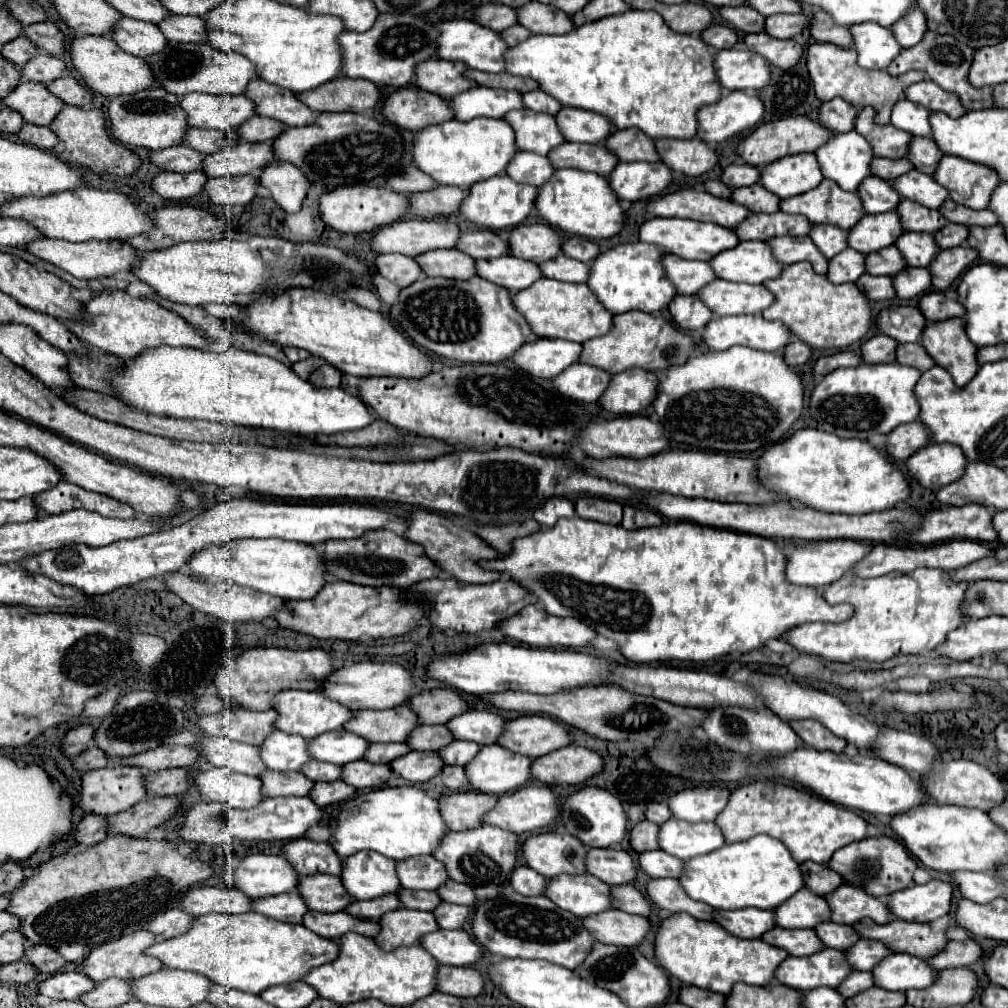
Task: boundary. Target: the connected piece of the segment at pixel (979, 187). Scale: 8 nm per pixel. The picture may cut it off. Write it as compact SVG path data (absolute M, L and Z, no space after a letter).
M943 156L939 160L933 178L949 192L949 198L953 202L973 210L987 208L989 196L999 184L993 170L949 156Z

